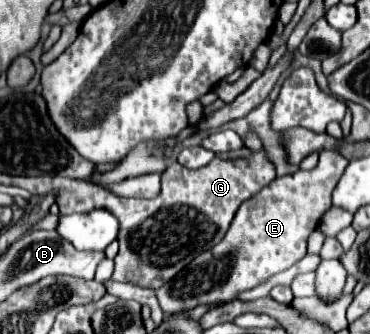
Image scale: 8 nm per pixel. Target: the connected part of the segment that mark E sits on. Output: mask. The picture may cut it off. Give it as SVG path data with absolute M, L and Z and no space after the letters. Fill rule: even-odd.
M322 149L320 161L312 171L276 177L252 199L244 201L224 239L214 249L194 257L178 277L156 289L158 303L166 315L188 311L198 305L222 305L236 299L242 291L266 283L272 275L286 271L306 255L308 235L318 227L322 215L332 207L332 191L344 173L348 159L340 149Z

